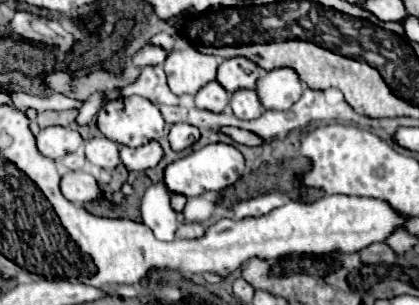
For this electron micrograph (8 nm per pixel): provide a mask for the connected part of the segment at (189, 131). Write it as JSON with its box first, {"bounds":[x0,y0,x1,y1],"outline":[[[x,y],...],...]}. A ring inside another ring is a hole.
{"bounds":[168,123,200,151],"outline":[[[178,123],[178,125],[172,125],[168,131],[168,141],[174,151],[184,151],[192,147],[198,139],[200,139],[200,131],[194,129],[194,125]]]}

